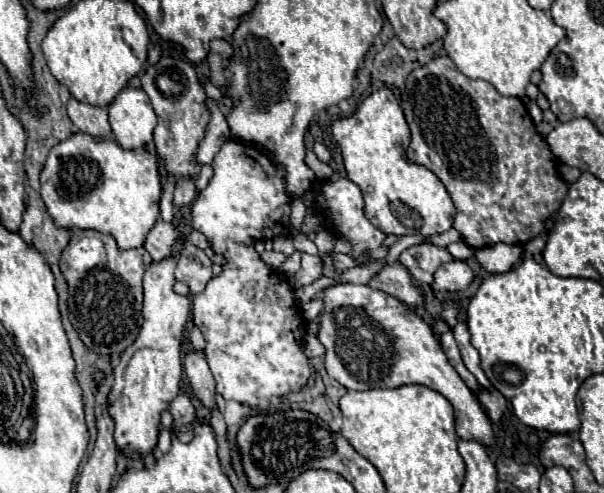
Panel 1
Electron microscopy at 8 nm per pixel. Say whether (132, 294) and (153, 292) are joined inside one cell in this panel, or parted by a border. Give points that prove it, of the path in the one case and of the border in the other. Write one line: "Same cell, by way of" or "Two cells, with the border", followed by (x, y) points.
Two cells, with the border (127, 352), (134, 343), (134, 340), (136, 340), (136, 336), (138, 336), (138, 332), (143, 324), (143, 275), (145, 267)

